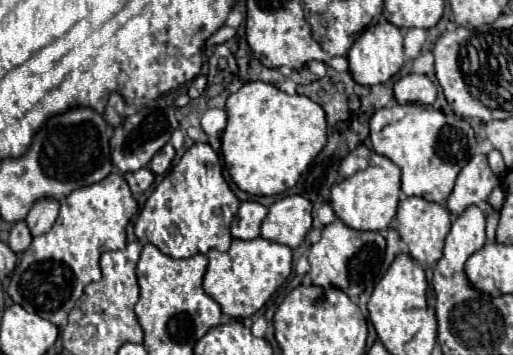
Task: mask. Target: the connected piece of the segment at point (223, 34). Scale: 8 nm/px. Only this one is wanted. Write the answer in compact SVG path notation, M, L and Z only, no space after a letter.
M224 25L224 27L220 27L220 29L206 41L206 45L208 45L208 47L216 47L216 45L220 45L220 43L226 43L226 41L232 39L234 35L236 35L236 29Z

